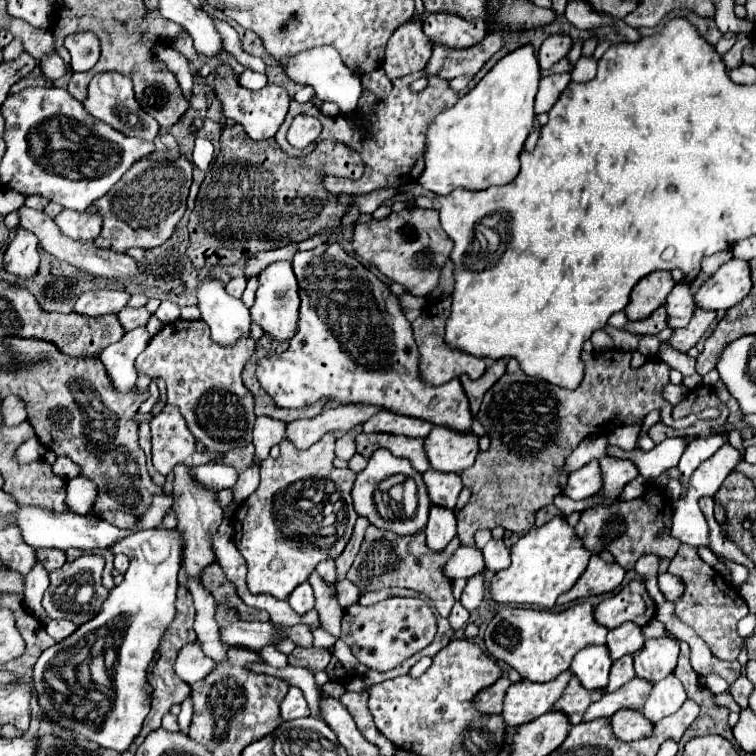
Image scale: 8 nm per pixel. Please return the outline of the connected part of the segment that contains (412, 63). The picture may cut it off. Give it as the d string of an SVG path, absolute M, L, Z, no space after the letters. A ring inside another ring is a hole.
M408 20L394 32L386 46L384 72L390 80L424 70L432 56L430 40L424 36L420 22Z

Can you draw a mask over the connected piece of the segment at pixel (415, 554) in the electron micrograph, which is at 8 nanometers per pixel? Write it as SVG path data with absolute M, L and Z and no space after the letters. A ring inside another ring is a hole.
M368 526L362 540L362 548L358 556L354 558L354 564L348 570L346 578L352 584L356 584L360 590L380 590L380 588L390 588L390 586L412 588L428 596L434 602L434 608L438 610L438 614L448 618L456 600L452 596L452 584L450 580L444 578L442 568L458 546L460 546L460 540L454 538L452 544L446 546L446 552L430 552L430 548L426 548L424 532L420 532L418 536L400 538L400 536L394 536L392 532L382 532L374 526Z

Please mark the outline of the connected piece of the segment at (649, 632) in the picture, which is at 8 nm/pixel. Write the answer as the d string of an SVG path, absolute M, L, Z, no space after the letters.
M650 620L650 624L646 624L646 628L642 628L644 638L660 638L664 634L664 626L658 620Z

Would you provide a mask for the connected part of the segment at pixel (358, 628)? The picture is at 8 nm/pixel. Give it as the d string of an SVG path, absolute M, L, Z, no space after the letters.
M386 598L372 606L352 604L342 620L342 640L370 670L392 670L406 658L424 650L436 634L436 618L420 598Z

